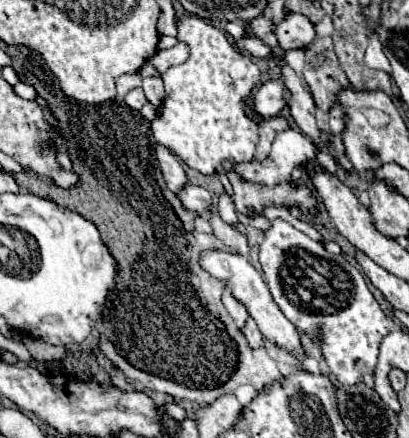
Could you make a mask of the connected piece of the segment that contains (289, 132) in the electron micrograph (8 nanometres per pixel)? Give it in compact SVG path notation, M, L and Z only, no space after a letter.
M286 129L276 135L272 151L262 163L240 163L238 173L246 181L256 181L264 185L278 185L290 181L294 167L304 165L316 157L316 147L310 137L296 129Z

